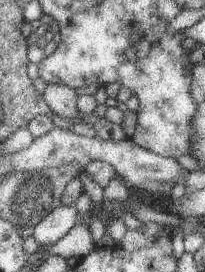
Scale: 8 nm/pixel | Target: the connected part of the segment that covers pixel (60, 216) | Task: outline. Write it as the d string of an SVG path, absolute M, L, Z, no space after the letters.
M61 205L34 227L33 237L43 247L58 243L79 222L77 207Z

